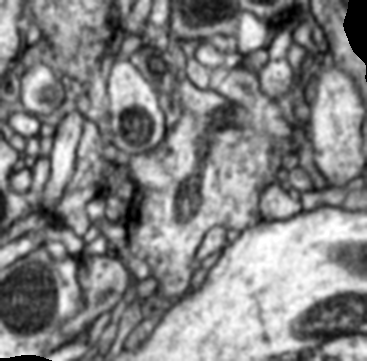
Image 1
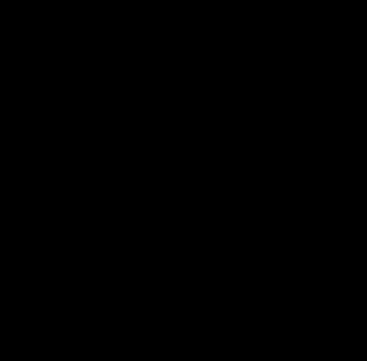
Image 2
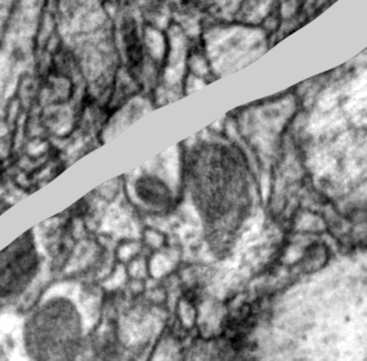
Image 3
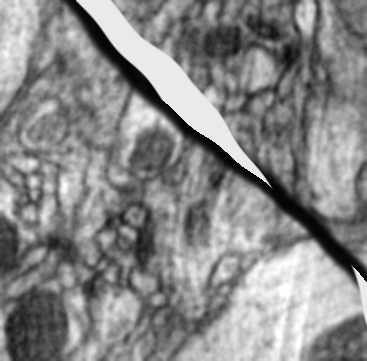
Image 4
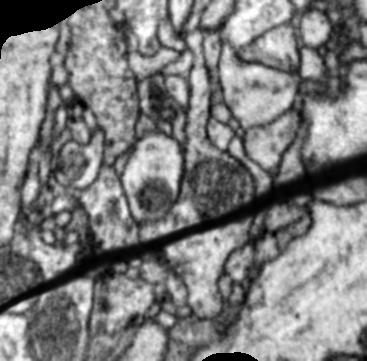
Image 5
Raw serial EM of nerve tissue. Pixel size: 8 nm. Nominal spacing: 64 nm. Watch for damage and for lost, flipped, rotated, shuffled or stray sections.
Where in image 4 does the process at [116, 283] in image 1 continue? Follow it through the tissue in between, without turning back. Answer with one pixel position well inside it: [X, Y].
[116, 310]

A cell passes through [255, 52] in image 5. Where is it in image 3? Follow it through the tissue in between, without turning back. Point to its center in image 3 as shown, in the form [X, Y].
[259, 4]

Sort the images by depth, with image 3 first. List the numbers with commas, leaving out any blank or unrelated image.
3, 5, 4, 1

